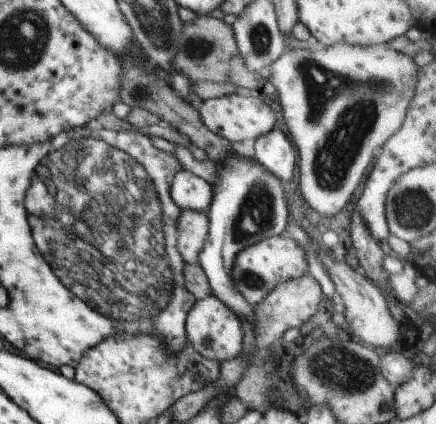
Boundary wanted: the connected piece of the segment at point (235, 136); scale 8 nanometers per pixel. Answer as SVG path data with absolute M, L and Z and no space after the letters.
M254 93L250 97L245 95L223 95L223 97L203 100L203 105L199 107L202 123L217 137L225 138L231 143L256 140L275 129L275 113L271 107L266 105L258 94Z

